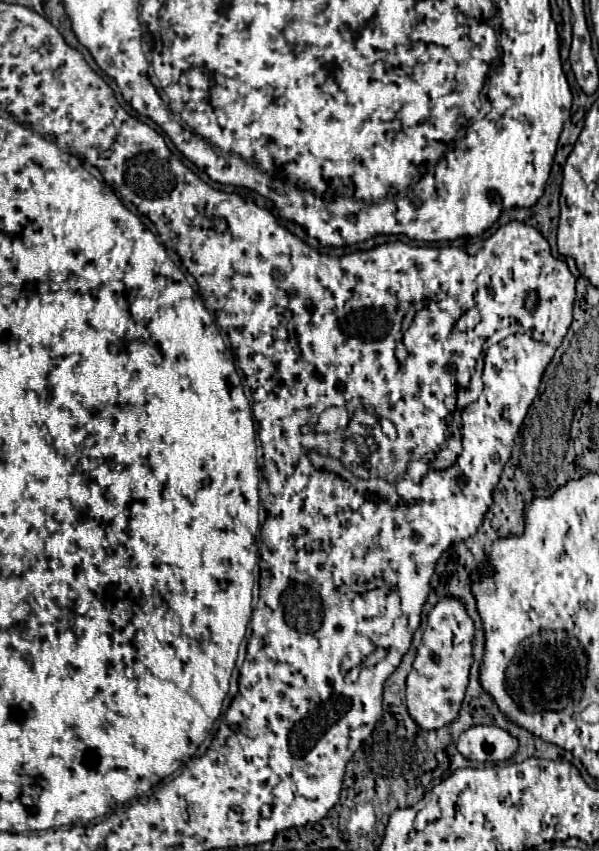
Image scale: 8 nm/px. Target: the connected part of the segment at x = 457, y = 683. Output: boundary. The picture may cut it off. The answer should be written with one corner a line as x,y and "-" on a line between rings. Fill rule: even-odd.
442,599
428,615
428,627
422,633
416,661
406,679
406,706
412,719
422,729
440,729
458,717
464,699
472,663
474,623
460,601

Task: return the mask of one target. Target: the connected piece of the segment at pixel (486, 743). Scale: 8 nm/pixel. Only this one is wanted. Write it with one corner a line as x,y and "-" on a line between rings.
478,725
460,733
456,749
472,761
504,761
516,753
518,741
500,727

